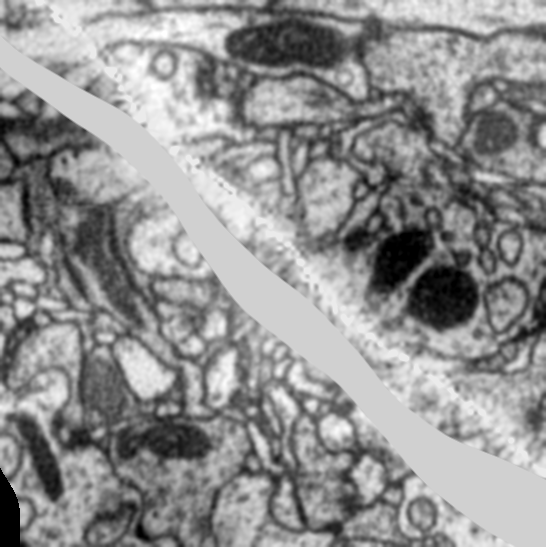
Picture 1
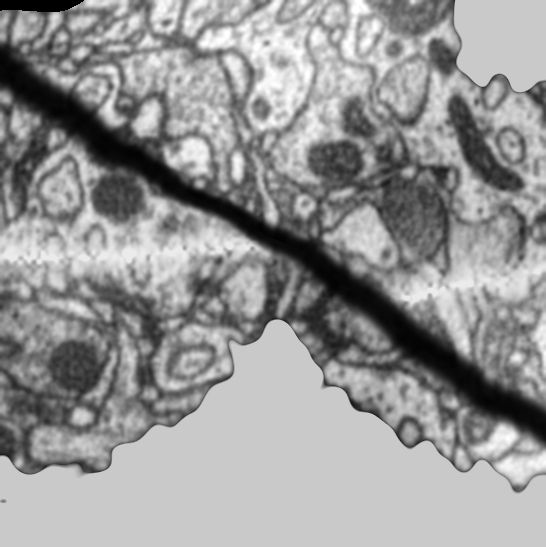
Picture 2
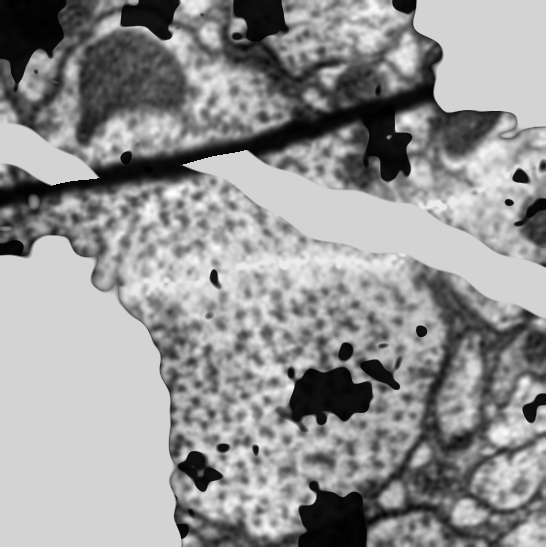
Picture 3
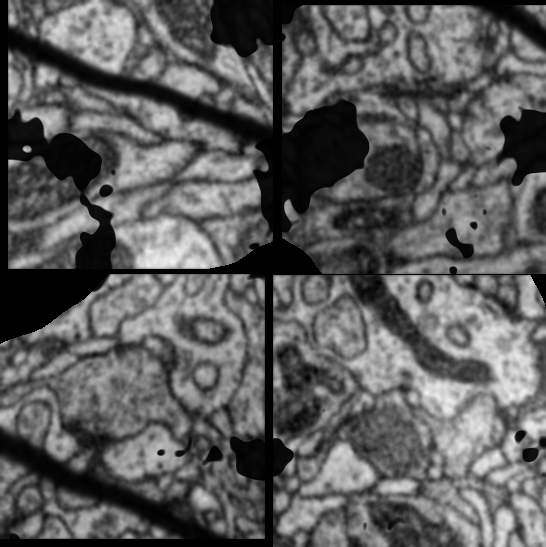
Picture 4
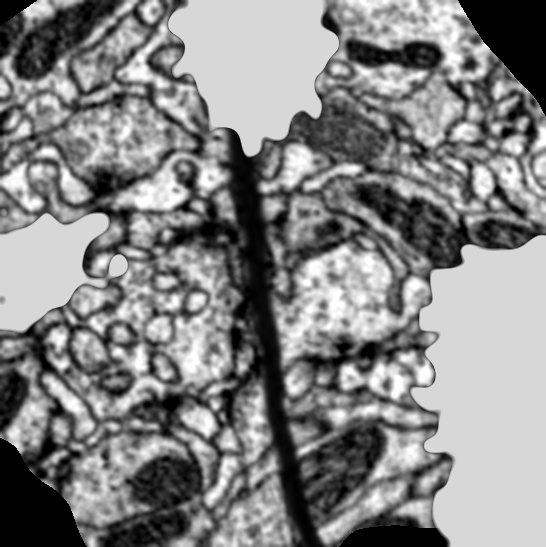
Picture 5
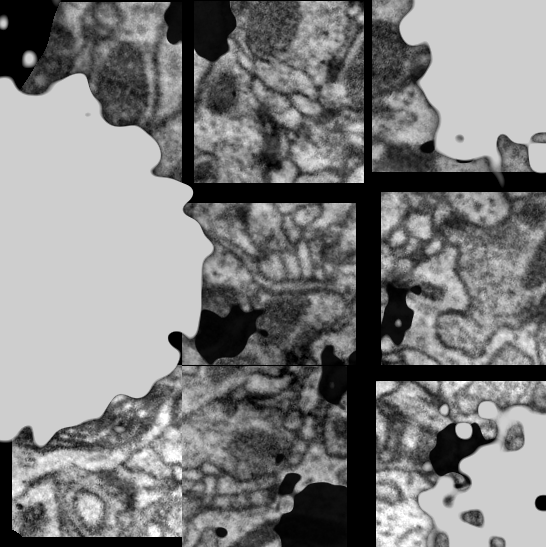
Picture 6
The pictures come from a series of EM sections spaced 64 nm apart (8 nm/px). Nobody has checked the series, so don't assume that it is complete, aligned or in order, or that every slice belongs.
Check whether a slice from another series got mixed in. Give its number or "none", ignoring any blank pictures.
3

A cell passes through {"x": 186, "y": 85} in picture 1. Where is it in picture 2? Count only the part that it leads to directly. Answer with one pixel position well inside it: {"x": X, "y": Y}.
{"x": 388, "y": 398}

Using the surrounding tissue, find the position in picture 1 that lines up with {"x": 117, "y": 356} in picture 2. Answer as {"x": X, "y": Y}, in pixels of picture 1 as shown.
{"x": 457, "y": 140}

